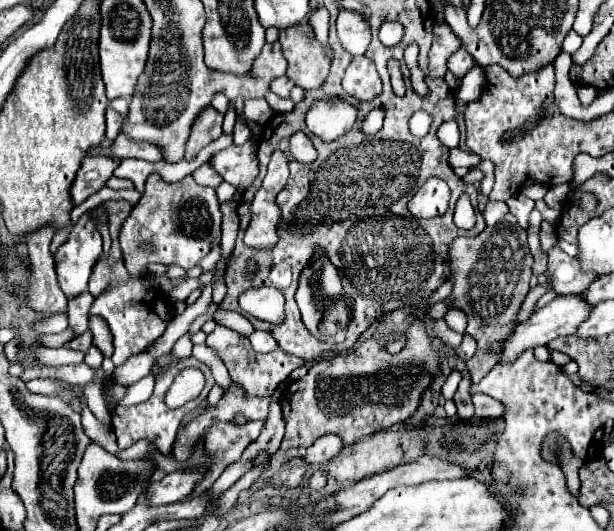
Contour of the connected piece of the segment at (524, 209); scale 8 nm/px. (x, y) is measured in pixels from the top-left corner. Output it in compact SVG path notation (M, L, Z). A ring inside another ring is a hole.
M517 194L517 196L509 198L507 206L509 206L509 210L517 216L519 224L521 224L523 228L527 228L527 226L529 226L529 212L535 208L535 202L533 202L531 198L523 196L523 194Z

